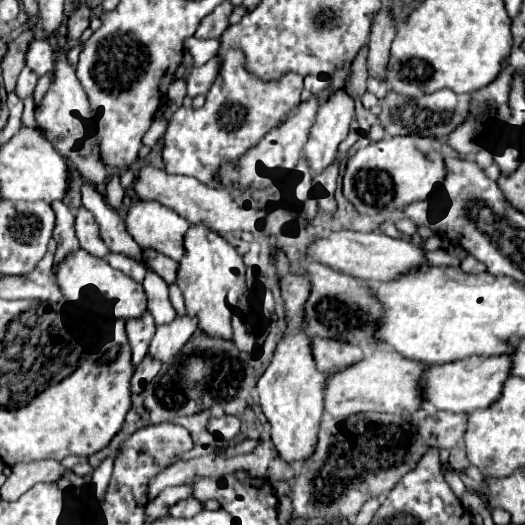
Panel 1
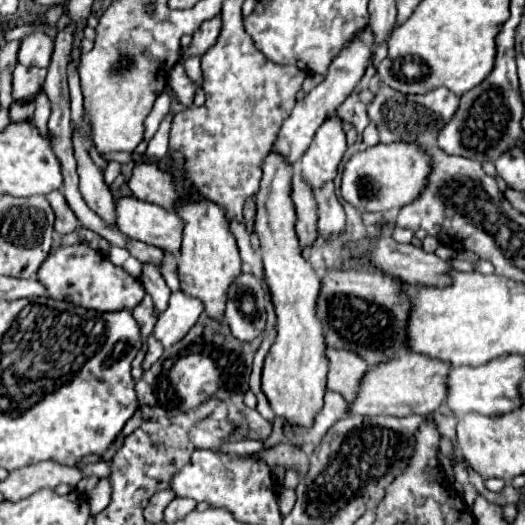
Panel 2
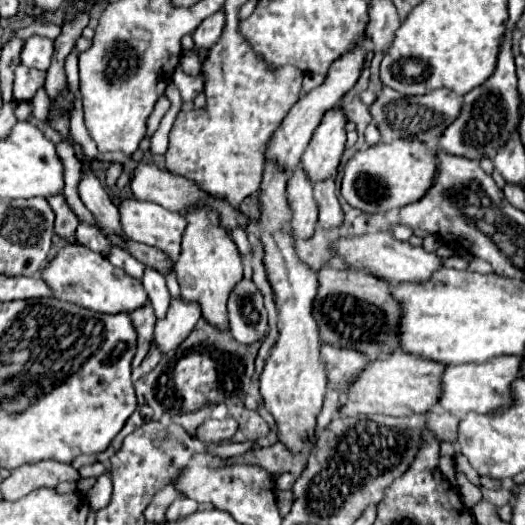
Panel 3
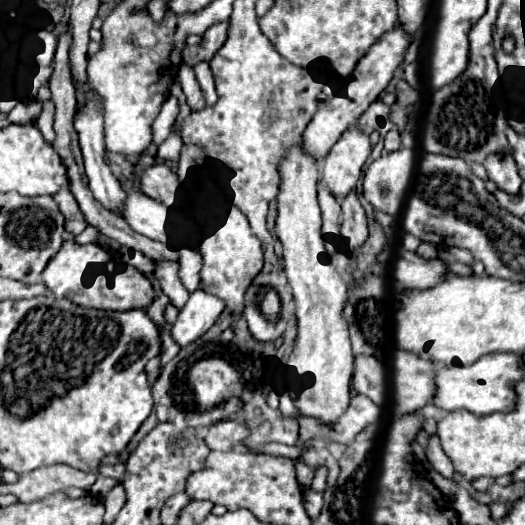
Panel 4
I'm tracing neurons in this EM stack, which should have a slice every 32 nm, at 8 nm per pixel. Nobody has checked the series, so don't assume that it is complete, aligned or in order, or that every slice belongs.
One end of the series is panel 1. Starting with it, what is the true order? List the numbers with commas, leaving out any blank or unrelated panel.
1, 3, 2, 4

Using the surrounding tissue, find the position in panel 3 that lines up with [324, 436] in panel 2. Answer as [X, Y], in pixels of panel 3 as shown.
[324, 436]

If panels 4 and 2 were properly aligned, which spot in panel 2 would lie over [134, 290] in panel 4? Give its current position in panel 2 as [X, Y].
[121, 288]

